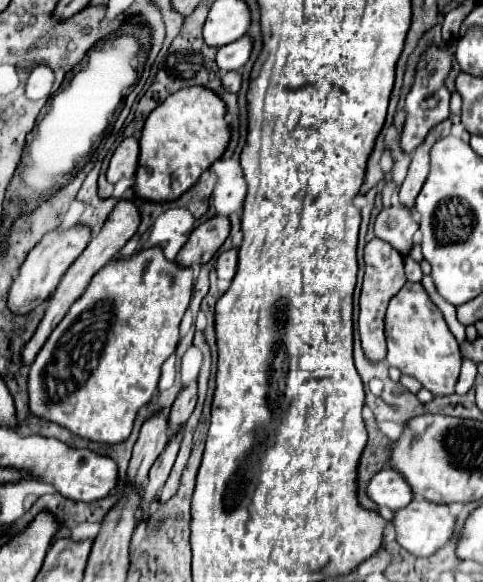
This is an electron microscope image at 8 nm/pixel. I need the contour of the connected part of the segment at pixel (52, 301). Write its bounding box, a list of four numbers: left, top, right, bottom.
[20,201,140,367]

